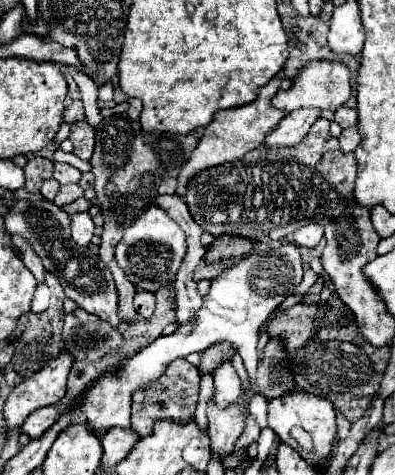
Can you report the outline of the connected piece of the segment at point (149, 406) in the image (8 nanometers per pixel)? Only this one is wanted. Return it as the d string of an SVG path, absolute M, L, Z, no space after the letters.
M177 358L167 366L165 374L157 382L133 394L131 426L141 436L147 436L157 420L169 418L173 422L191 422L195 418L197 400L199 400L199 370L193 364L189 364L185 358Z

